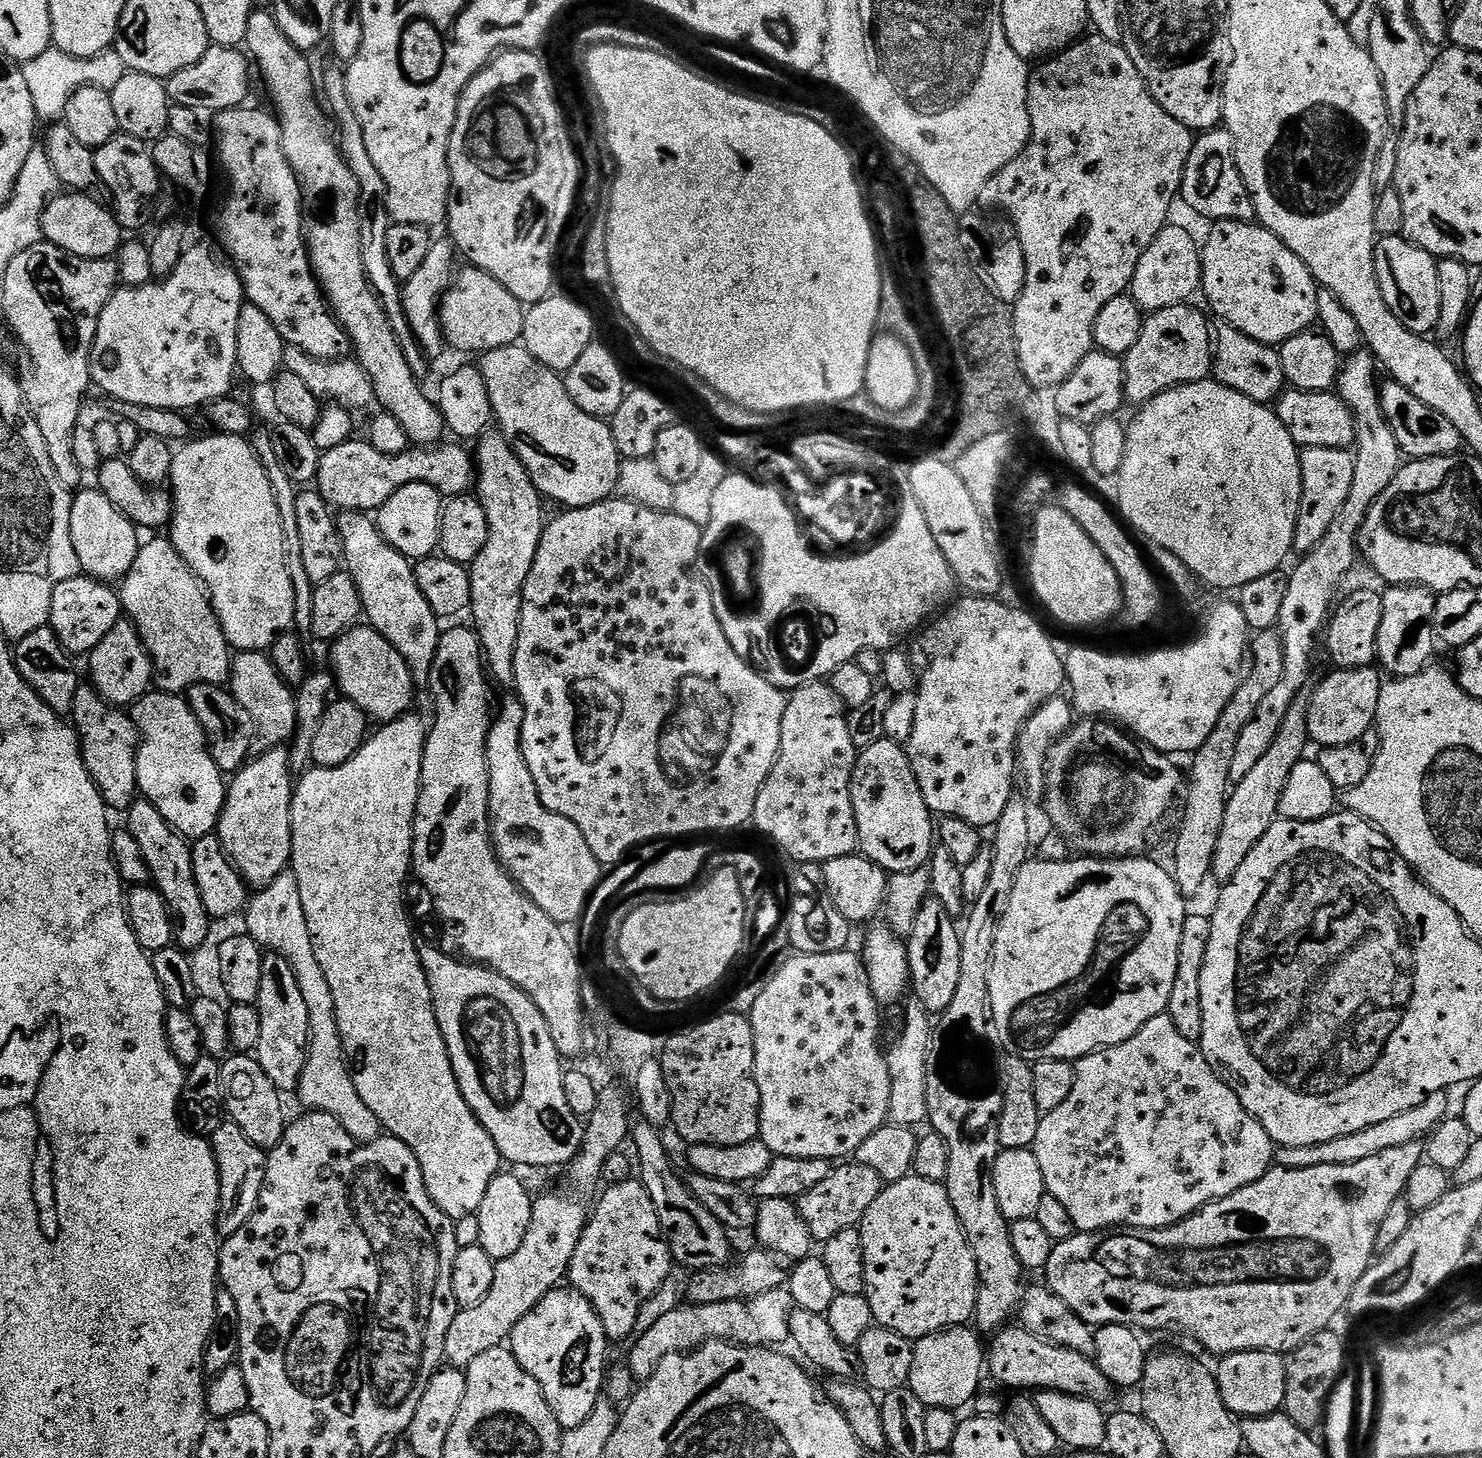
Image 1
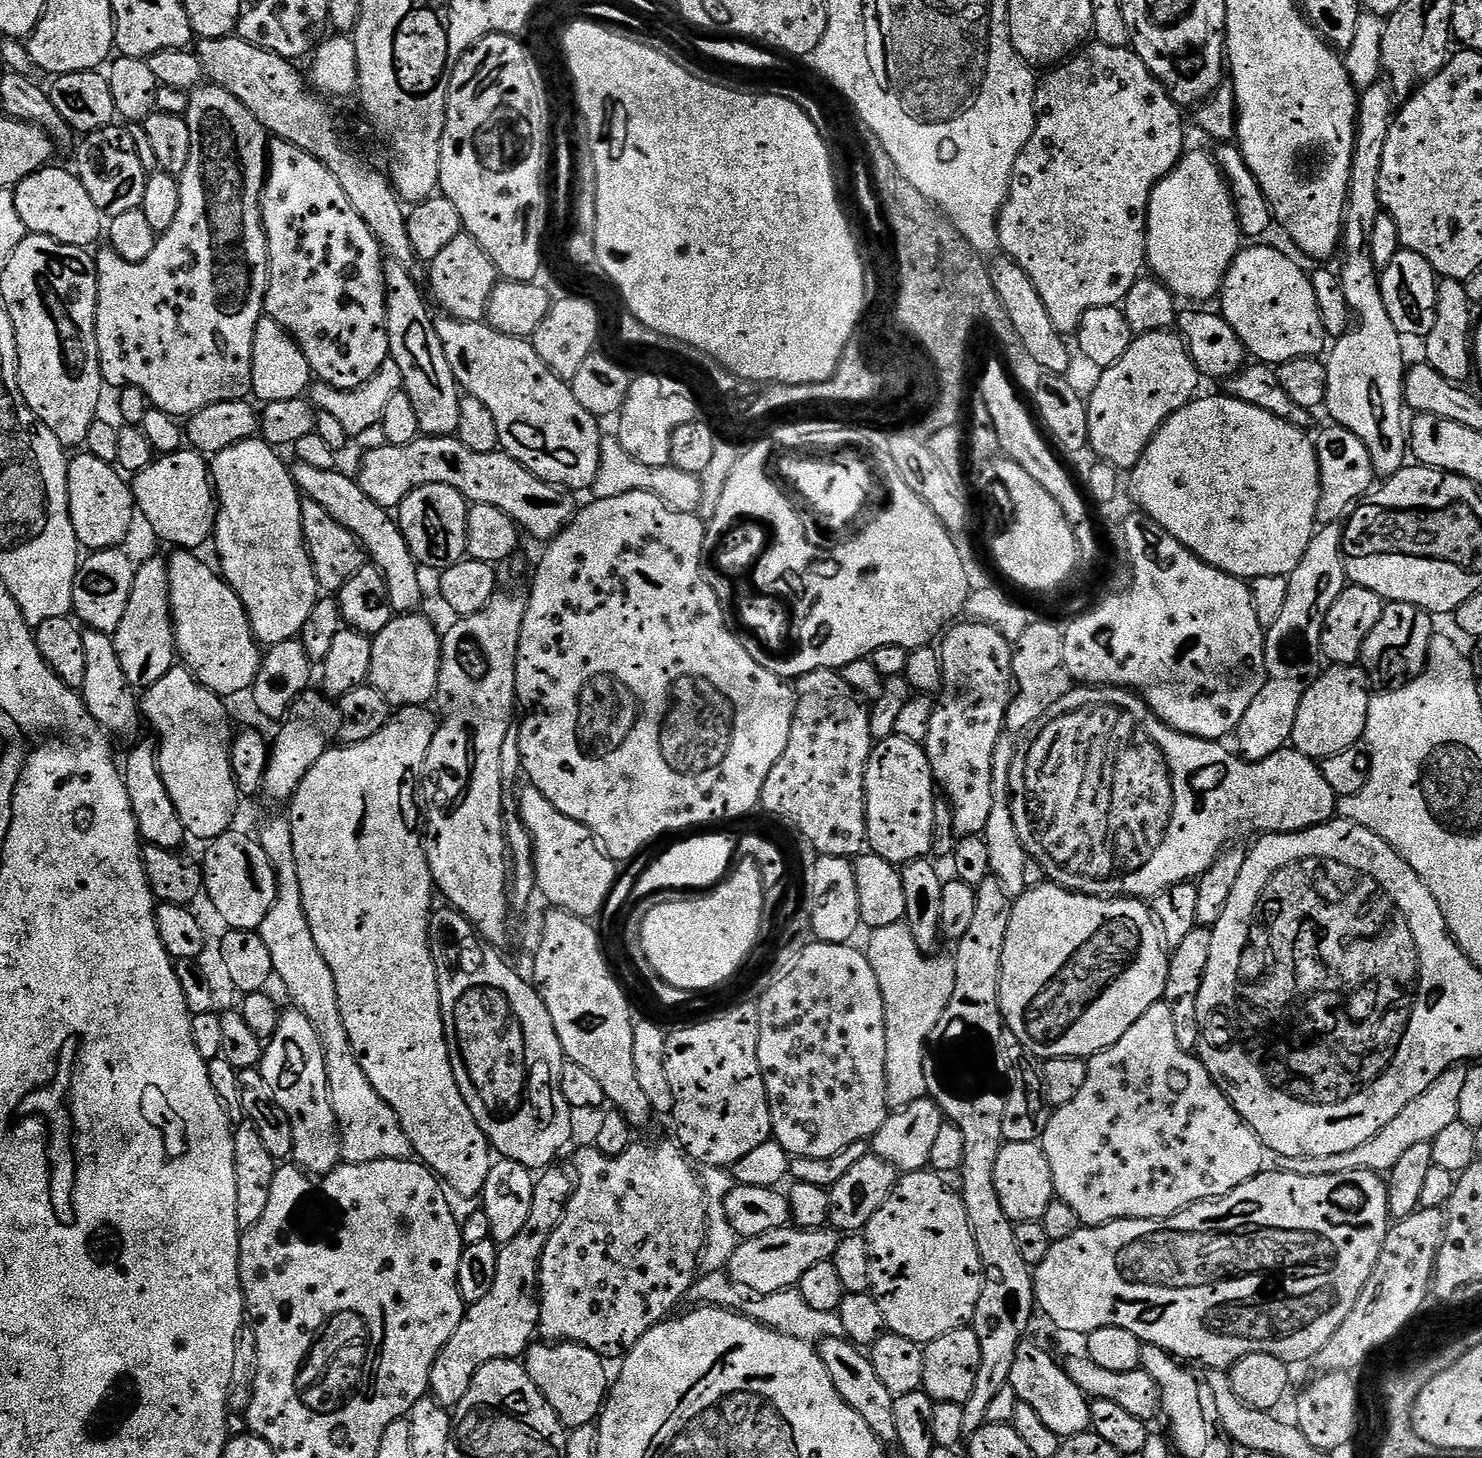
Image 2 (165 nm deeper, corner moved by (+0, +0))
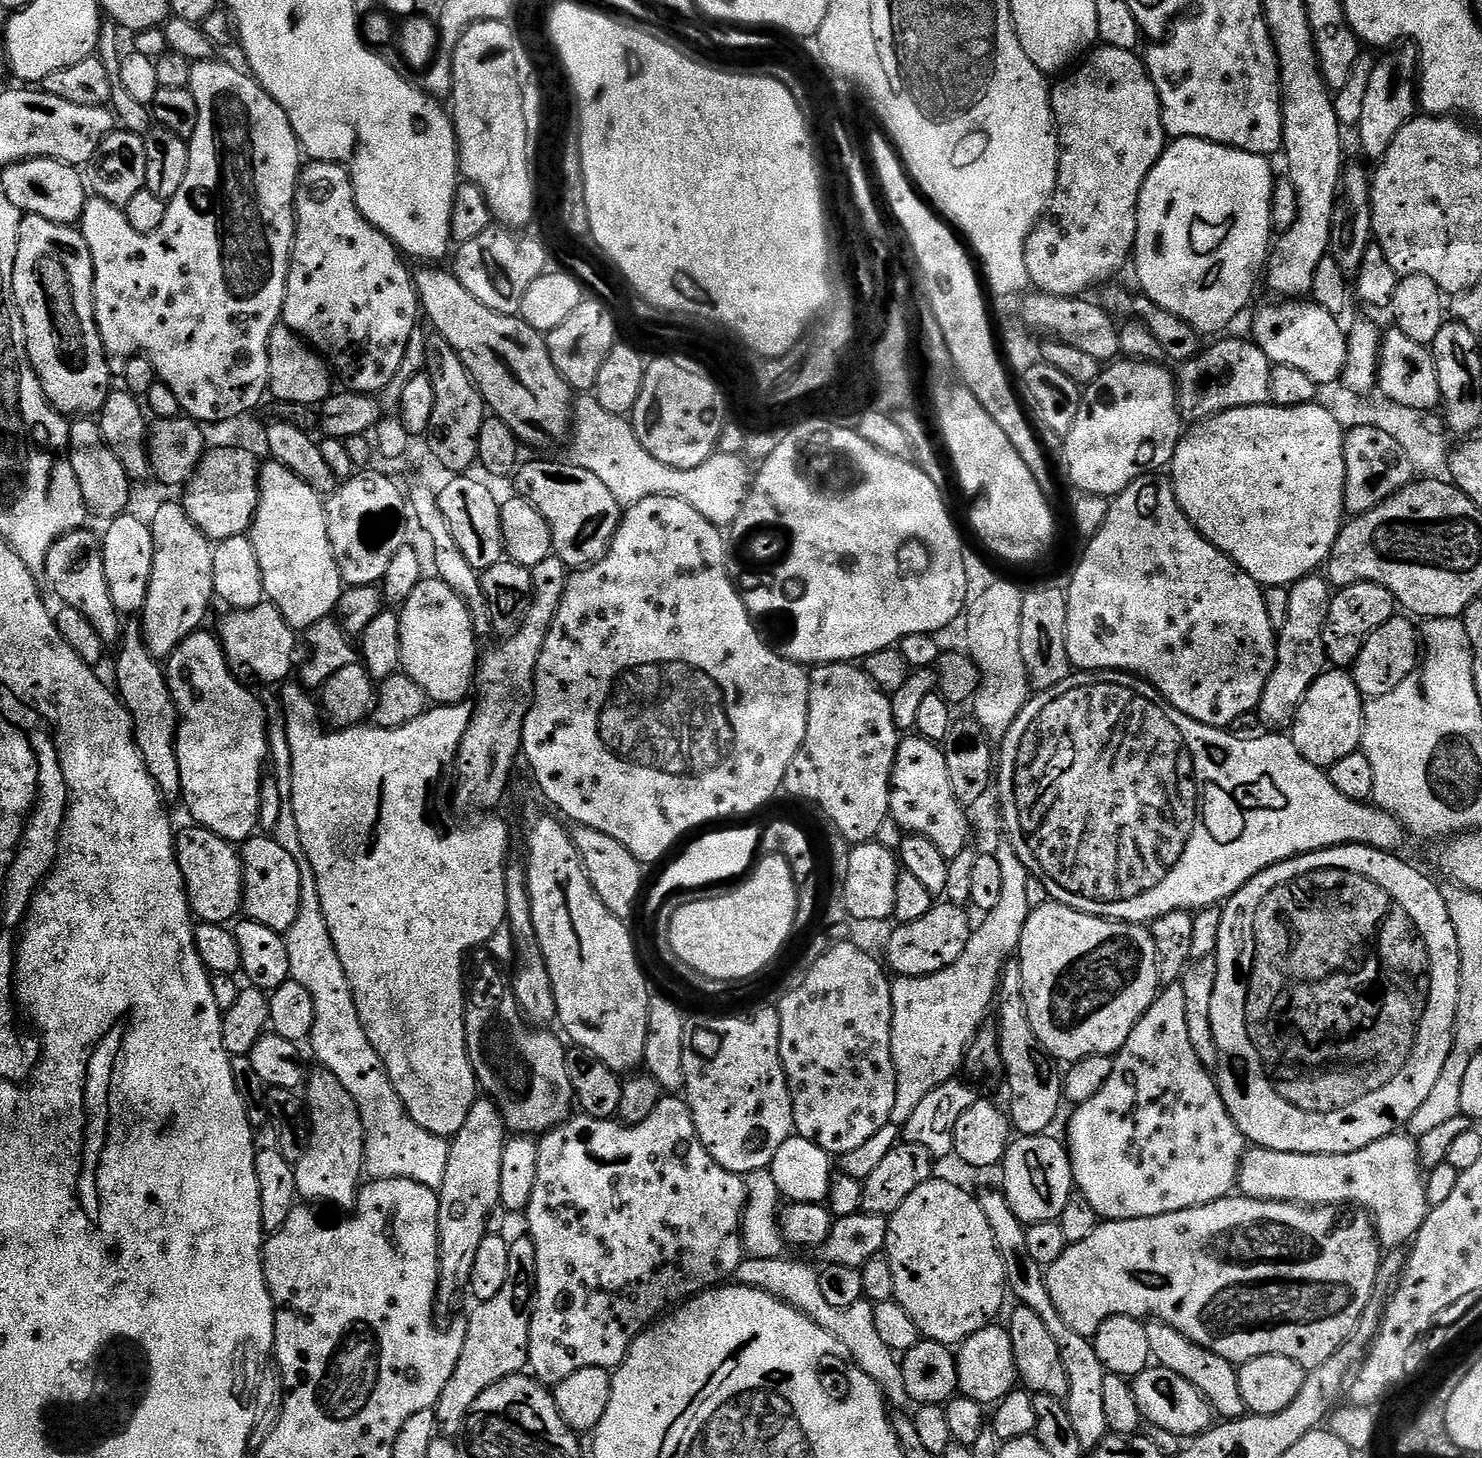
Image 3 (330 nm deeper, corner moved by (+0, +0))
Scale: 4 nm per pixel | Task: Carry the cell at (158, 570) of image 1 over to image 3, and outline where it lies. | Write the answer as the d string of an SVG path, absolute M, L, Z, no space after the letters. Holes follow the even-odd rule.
M271 602L255 604L253 608L237 608L227 614L229 616L220 624L218 639L237 680L283 685L291 677L288 675L296 660L297 633L288 625L286 618L282 618L280 611Z

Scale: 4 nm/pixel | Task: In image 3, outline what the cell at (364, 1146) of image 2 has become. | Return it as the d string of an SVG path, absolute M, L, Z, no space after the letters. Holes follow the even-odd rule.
M272 722L268 725L268 755L270 772L277 782L281 798L281 813L274 829L274 839L278 846L282 846L282 850L286 850L286 854L290 854L290 858L294 858L298 866L300 909L284 936L284 942L292 971L291 979L304 986L314 1000L314 1026L310 1037L312 1052L320 1059L319 1067L334 1074L334 1078L342 1082L346 1094L350 1094L358 1110L364 1127L364 1172L373 1180L406 1178L439 1190L442 1178L446 1178L446 1162L450 1162L449 1141L445 1137L430 1134L430 1130L422 1130L422 1126L410 1118L386 1074L382 1058L378 1058L358 1018L346 970L342 970L338 950L334 950L334 942L321 914L314 870L310 870L310 862L298 838L292 805L290 742L283 723Z

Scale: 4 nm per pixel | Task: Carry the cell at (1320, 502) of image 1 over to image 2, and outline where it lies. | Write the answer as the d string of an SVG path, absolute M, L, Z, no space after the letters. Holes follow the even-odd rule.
M1339 426L1325 427L1320 433L1321 436L1317 435L1314 440L1320 463L1320 505L1316 522L1323 526L1343 521L1369 495L1377 474L1370 450L1358 434L1350 434L1350 430Z

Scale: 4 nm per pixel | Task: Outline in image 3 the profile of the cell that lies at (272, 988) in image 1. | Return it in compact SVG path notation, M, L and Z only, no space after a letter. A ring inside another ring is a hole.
M316 1070L313 1076L311 1073L307 1077L303 1092L310 1131L308 1144L294 1164L296 1191L308 1202L321 1200L324 1204L351 1209L356 1203L356 1193L362 1184L360 1176L364 1172L364 1127L358 1110L350 1094L346 1094L342 1082L338 1082L334 1074L323 1070Z

